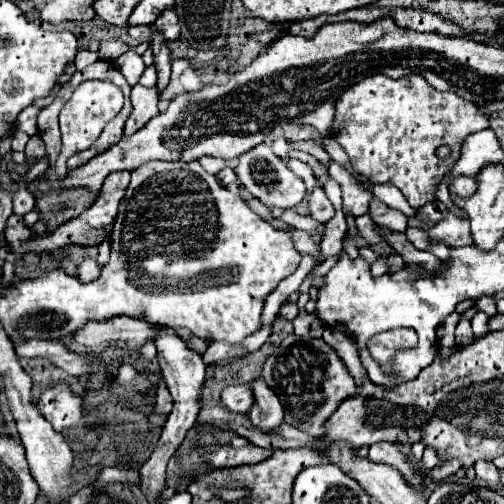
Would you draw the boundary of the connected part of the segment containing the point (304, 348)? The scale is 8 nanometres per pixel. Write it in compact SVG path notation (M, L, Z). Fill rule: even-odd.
M288 334L276 352L266 360L262 376L264 382L280 398L286 422L310 436L322 436L322 424L330 418L330 414L344 398L356 392L354 378L350 376L346 364L340 360L338 352L322 338L304 340L296 334Z

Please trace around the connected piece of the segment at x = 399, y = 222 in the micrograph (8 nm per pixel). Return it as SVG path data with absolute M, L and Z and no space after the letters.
M372 198L368 214L374 218L374 222L380 228L386 228L386 230L392 230L392 232L404 232L406 230L408 218L400 210L386 208L386 204L382 204L378 198Z

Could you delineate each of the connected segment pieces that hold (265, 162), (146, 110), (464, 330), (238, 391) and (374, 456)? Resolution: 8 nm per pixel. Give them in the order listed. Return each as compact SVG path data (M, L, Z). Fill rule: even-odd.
M258 144L252 150L248 150L246 154L242 154L238 158L238 166L234 170L236 170L236 176L238 176L240 184L252 196L256 196L260 202L264 202L270 208L274 208L274 206L292 208L298 202L302 202L302 198L306 196L304 180L298 178L292 170L288 170L286 164L272 152L272 148L268 144Z
M136 84L132 88L132 106L134 106L134 110L124 126L124 136L134 134L142 126L146 126L146 122L150 118L154 118L158 114L158 90Z
M462 318L460 324L456 326L456 344L470 344L472 340L474 340L474 334L472 334L470 320Z
M232 384L232 386L224 388L222 402L226 404L226 408L230 412L246 414L254 404L254 394L252 394L250 384Z
M390 442L372 444L370 450L368 450L368 460L390 464L390 466L398 466L402 470L402 474L408 478L408 482L420 482L422 484L422 470L416 472L416 466L412 466L406 460L406 456L398 450L396 444L390 444Z

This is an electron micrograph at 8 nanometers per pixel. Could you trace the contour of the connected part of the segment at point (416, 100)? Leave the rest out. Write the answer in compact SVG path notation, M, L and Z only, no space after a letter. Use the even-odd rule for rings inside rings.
M418 74L404 76L404 78L388 78L388 76L372 76L364 78L358 84L350 86L338 100L336 100L336 118L332 126L332 136L340 142L340 146L346 150L352 168L366 176L370 182L380 184L392 184L396 186L408 200L412 208L420 208L426 202L434 200L434 190L448 168L456 164L460 158L460 148L466 136L472 132L488 128L488 118L478 112L478 108L462 100L460 96L452 92L438 92L434 90L424 78ZM450 146L452 154L446 160L440 160L436 156L436 148Z

